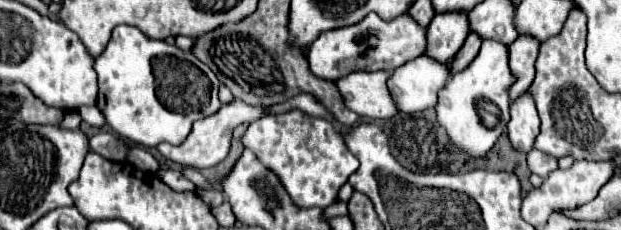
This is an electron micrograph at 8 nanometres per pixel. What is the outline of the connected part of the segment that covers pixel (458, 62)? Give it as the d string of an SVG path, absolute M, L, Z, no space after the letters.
M468 34L466 42L462 44L462 48L458 50L458 54L456 54L456 56L454 56L454 60L450 62L452 72L460 72L460 70L464 70L464 68L472 62L472 58L478 54L480 44L482 44L480 36L476 36L476 34Z

